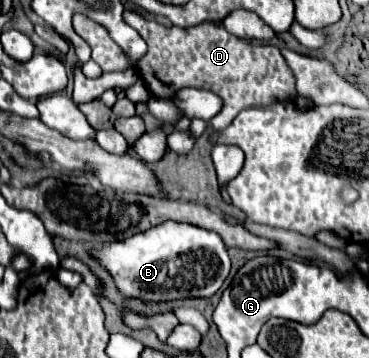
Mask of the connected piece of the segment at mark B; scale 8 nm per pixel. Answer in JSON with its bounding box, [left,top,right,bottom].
[93,220,231,302]

